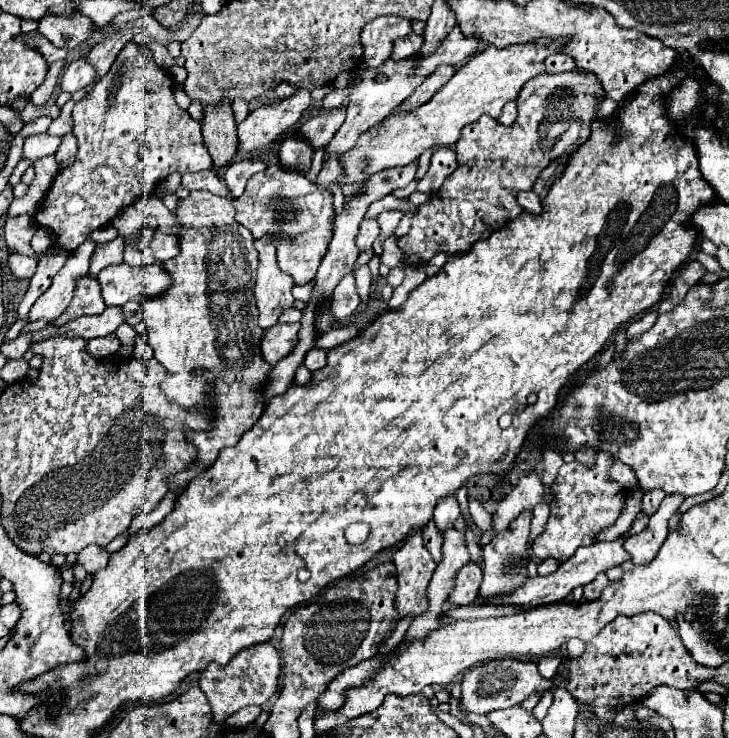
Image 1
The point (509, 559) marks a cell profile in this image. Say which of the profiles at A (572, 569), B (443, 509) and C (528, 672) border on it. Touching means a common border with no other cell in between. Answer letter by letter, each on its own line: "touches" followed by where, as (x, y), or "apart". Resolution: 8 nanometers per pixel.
A: touches (503, 594)
B: apart
C: apart

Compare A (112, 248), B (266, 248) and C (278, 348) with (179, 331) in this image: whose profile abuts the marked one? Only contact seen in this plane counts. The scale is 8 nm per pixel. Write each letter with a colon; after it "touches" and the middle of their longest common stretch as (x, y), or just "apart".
A: apart
B: touches (254, 286)
C: touches (261, 353)

